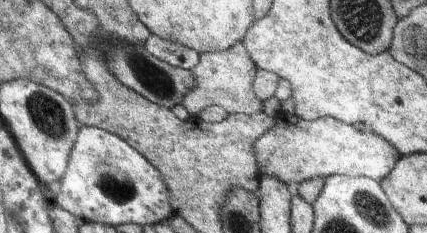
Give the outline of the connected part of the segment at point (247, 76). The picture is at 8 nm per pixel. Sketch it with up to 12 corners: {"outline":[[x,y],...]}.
{"outline":[[241,42],[201,55],[196,87],[180,104],[257,114],[258,69]]}

